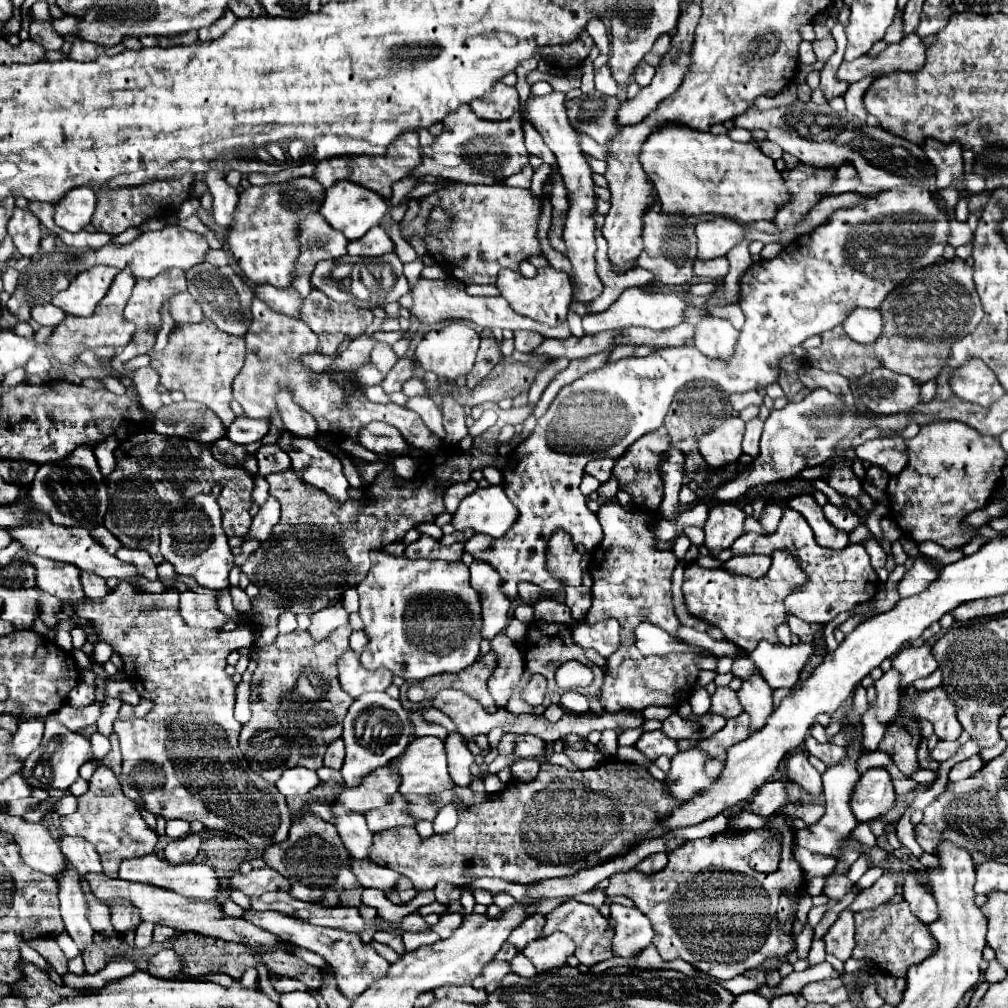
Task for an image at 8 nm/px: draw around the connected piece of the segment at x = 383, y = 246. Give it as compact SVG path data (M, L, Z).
M371 228L371 232L367 232L367 236L363 236L363 240L353 240L347 246L351 256L365 256L365 258L375 258L375 256L383 256L387 252L393 250L393 242L387 236L385 228Z

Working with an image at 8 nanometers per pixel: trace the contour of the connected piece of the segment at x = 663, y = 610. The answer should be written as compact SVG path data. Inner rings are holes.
M609 500L599 508L597 516L605 538L601 546L595 548L587 568L593 578L593 606L585 622L615 618L627 632L633 632L639 622L651 622L675 634L681 626L671 604L671 574L677 566L677 558L673 552L655 550L653 514L641 510L625 510L615 500Z

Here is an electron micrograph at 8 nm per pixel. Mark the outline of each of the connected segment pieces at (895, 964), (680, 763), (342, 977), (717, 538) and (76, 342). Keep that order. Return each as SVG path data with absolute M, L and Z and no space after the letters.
M907 902L881 904L873 910L855 912L855 948L853 958L867 958L879 966L879 970L891 976L905 976L907 968L923 962L937 950L935 938L929 928L909 910Z
M689 748L673 756L665 788L671 792L671 796L675 796L675 800L691 800L699 790L713 782L713 778L705 774L703 766L705 754L699 748Z
M247 910L243 914L245 920L251 920L253 924L261 926L267 932L277 934L279 938L283 938L285 942L291 942L299 948L311 950L319 956L323 956L333 968L335 968L335 978L337 978L337 986L343 992L343 996L347 998L355 998L359 996L367 986L369 986L369 976L385 976L385 972L389 970L389 962L379 956L373 946L363 944L359 934L351 934L345 930L335 930L335 928L323 928L323 926L313 926L305 920L299 920L295 916L289 914L281 914L281 912L257 912L257 910Z
M715 504L709 510L709 518L703 526L705 530L705 548L711 556L717 556L721 550L729 548L743 534L745 514L735 504Z
M129 268L121 270L115 278L115 282L111 284L107 296L99 302L97 310L93 316L67 316L55 330L53 336L49 338L49 346L51 346L51 356L59 362L59 364L75 364L77 358L81 356L81 352L91 350L91 348L99 348L99 346L125 346L131 342L133 338L133 330L135 324L125 322L123 320L123 308L131 296L131 290L135 286L135 276L131 274Z

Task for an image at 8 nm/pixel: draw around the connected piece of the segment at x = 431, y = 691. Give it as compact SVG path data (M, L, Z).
M493 652L481 656L479 660L475 660L475 664L471 664L471 668L465 668L463 672L451 676L451 674L443 674L443 676L433 676L427 680L421 680L419 684L425 688L425 698L433 698L439 690L443 688L457 688L467 692L471 698L475 698L487 712L495 712L497 706L493 702L493 698L489 698L487 692L487 680L491 676L491 656Z

